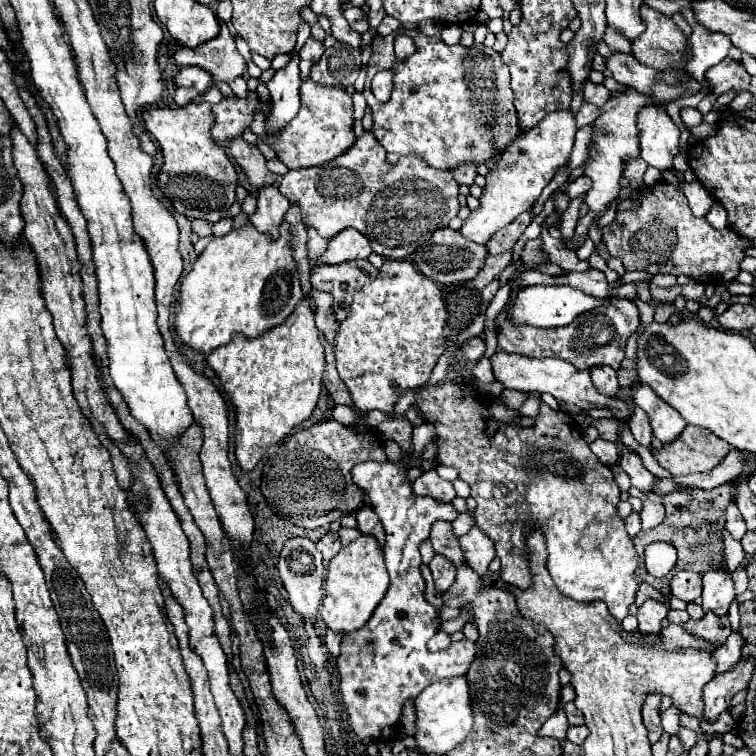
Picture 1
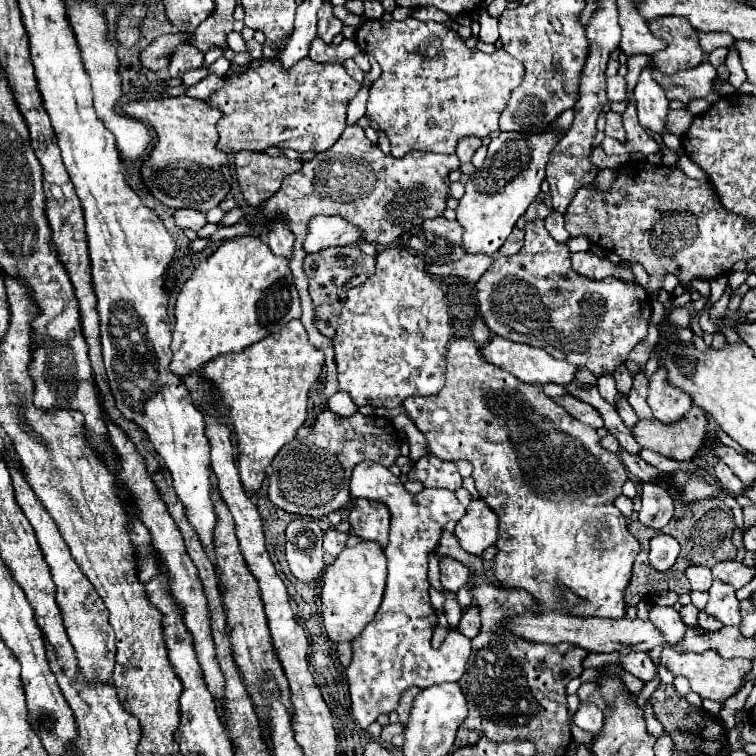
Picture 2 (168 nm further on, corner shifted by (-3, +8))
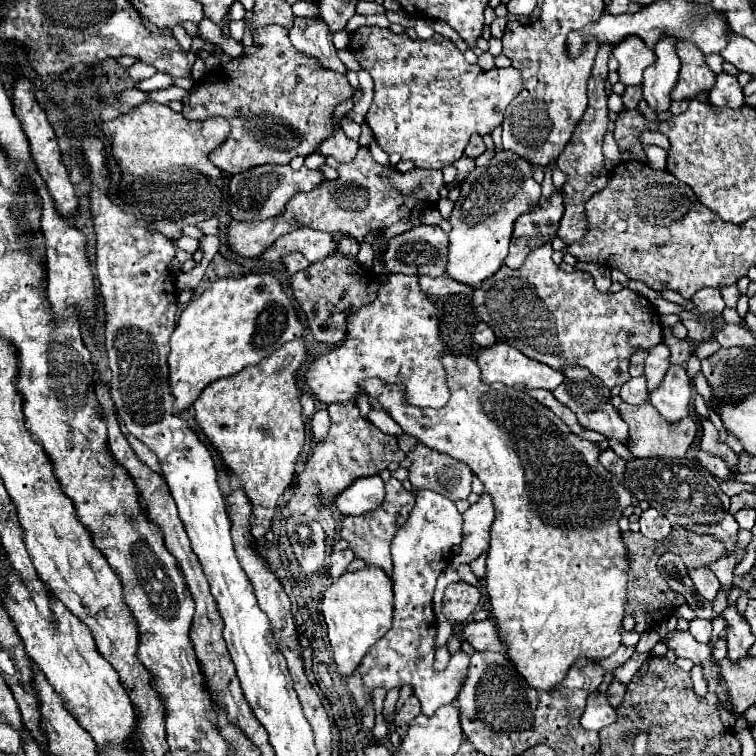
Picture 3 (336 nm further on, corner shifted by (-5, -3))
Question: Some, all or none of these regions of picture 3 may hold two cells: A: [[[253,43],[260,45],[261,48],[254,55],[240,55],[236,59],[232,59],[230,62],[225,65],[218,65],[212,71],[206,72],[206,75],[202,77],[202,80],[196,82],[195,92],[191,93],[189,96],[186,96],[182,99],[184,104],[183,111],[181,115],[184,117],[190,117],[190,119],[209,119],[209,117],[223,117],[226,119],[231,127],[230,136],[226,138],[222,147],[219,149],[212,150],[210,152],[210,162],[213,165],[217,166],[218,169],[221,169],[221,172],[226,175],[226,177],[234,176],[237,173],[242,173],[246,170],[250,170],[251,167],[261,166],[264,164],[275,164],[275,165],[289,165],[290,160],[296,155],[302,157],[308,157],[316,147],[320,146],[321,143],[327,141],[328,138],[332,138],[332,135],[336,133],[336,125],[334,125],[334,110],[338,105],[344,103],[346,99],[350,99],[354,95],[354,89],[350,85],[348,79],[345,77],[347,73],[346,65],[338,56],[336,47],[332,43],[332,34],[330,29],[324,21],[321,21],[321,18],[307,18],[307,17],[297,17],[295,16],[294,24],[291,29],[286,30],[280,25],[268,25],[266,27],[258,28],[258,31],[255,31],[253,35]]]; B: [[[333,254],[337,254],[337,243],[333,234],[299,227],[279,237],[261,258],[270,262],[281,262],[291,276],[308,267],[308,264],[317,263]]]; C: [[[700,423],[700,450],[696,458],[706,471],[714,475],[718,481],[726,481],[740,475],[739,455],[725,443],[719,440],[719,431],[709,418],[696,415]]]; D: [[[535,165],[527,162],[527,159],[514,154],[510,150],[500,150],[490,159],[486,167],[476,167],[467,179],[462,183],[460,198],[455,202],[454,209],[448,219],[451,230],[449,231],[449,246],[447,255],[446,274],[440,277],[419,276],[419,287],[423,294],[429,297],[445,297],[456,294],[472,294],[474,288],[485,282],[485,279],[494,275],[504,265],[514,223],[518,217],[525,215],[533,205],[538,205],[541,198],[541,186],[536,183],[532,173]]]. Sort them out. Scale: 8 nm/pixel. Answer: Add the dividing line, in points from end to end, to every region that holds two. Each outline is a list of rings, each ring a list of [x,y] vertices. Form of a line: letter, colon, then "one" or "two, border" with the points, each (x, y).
A: two, border (288, 30), (290, 43), (302, 54), (315, 58), (321, 67), (344, 74)
B: two, border (281, 261), (280, 259), (286, 253), (297, 250), (309, 263)
C: two, border (700, 450), (718, 455), (733, 475)
D: two, border (446, 274), (456, 281), (470, 285), (473, 288)

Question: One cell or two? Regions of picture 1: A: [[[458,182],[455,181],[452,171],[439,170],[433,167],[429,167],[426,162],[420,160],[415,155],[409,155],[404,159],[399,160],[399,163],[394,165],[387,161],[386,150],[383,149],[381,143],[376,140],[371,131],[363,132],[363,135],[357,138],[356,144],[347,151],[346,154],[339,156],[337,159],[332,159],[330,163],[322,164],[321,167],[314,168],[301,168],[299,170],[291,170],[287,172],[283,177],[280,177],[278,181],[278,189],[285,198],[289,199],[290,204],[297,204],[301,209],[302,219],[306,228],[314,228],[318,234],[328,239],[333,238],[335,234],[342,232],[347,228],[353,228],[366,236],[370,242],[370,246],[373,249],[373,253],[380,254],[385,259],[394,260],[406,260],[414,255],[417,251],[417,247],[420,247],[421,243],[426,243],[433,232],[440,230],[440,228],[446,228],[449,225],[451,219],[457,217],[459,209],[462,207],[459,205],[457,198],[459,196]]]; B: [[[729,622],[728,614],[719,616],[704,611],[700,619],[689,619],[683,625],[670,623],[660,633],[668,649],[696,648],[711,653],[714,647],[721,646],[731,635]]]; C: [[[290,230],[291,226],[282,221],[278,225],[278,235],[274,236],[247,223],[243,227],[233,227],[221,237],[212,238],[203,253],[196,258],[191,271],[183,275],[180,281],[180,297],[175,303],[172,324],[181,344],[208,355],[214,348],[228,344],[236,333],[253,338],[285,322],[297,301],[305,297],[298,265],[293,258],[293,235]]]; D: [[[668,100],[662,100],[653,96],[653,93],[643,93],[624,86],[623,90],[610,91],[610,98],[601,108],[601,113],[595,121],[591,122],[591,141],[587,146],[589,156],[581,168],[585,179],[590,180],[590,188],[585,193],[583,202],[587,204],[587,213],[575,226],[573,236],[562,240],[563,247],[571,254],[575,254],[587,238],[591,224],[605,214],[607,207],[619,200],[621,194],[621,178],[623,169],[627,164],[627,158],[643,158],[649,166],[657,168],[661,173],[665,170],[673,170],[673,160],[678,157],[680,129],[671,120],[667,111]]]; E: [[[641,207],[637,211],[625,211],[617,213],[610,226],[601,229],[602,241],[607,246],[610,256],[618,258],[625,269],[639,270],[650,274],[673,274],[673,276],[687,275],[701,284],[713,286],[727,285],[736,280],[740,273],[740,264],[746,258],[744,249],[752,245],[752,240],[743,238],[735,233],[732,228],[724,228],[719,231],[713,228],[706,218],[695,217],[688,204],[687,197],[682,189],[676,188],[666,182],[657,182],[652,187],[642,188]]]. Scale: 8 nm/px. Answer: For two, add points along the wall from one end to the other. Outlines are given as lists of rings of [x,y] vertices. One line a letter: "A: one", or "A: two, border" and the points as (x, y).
A: one
B: two, border (683, 625), (682, 627), (691, 635), (704, 639), (713, 647)
C: one
D: two, border (666, 110), (660, 107), (645, 106), (636, 116), (640, 157)
E: one

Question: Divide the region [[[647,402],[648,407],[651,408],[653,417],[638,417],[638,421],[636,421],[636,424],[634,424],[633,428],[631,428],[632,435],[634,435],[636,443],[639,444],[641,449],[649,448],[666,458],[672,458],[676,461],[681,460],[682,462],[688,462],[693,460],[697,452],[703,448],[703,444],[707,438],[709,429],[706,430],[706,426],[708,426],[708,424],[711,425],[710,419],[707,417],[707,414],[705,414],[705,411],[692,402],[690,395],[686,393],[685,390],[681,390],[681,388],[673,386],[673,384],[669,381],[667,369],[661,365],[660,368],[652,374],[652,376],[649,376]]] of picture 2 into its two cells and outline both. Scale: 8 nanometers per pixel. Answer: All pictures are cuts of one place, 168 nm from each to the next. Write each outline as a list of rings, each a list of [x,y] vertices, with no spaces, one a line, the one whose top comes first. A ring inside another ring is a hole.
[[[660,368],[649,376],[648,407],[663,424],[675,424],[692,407],[690,395],[669,381],[667,369]]]
[[[693,403],[688,412],[684,413],[684,417],[677,420],[675,424],[663,424],[663,422],[660,422],[655,417],[638,417],[638,421],[631,428],[631,431],[634,439],[636,439],[636,443],[639,444],[641,449],[649,448],[666,458],[688,462],[693,460],[697,452],[703,448],[709,432],[709,429],[706,430],[708,424],[711,425],[711,422],[705,411]]]

